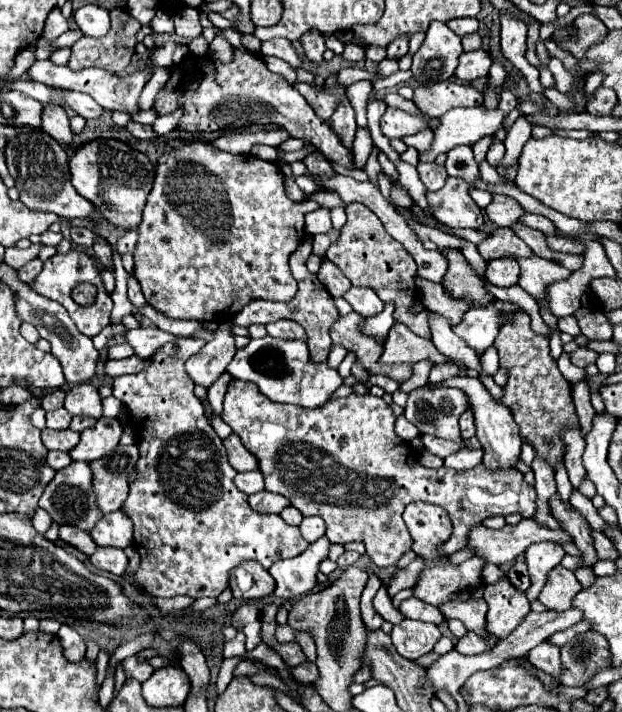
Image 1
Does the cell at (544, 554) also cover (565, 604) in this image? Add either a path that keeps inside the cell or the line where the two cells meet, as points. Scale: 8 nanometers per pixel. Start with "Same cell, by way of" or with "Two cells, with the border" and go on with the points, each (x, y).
Two cells, with the border (538, 599), (539, 594), (541, 593), (543, 586), (545, 585), (547, 574), (553, 568), (555, 568), (555, 566), (561, 564)

